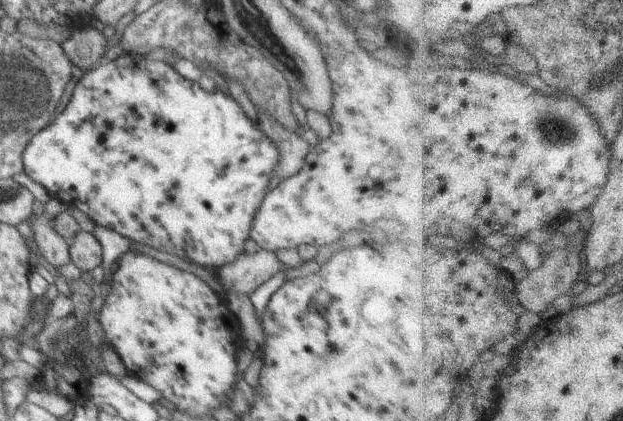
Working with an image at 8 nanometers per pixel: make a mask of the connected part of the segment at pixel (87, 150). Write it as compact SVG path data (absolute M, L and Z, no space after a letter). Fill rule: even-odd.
M122 53L112 61L108 60L94 65L77 80L73 95L65 110L53 121L45 126L26 145L22 153L24 172L39 185L47 189L49 195L67 204L73 204L79 211L83 211L101 226L111 228L127 239L145 243L149 247L167 251L177 255L183 261L201 265L201 267L215 267L219 269L226 263L233 263L241 254L245 253L243 245L250 238L252 223L265 194L274 185L274 171L280 160L278 145L260 128L259 123L253 123L239 103L221 88L209 92L203 90L198 82L183 78L170 63L155 60L148 56L134 56Z

